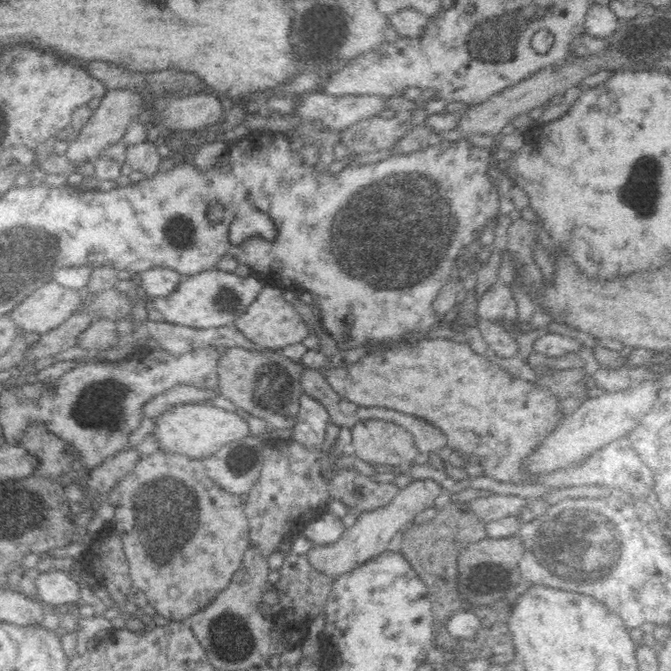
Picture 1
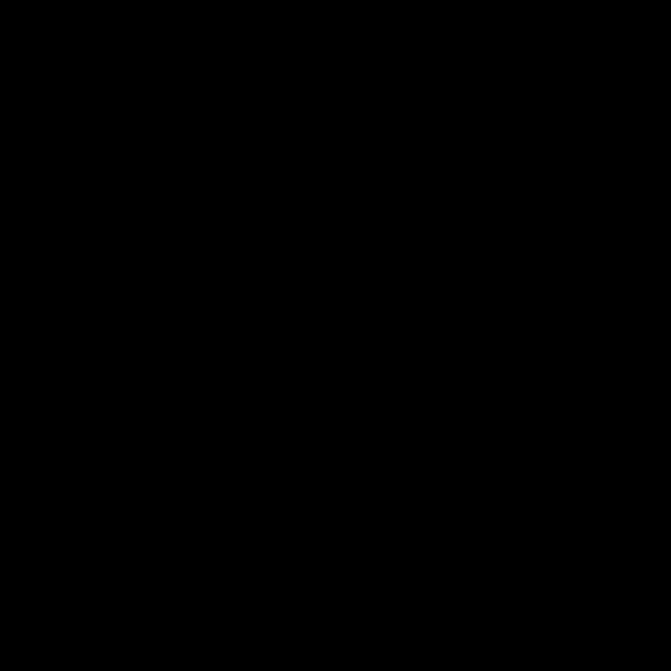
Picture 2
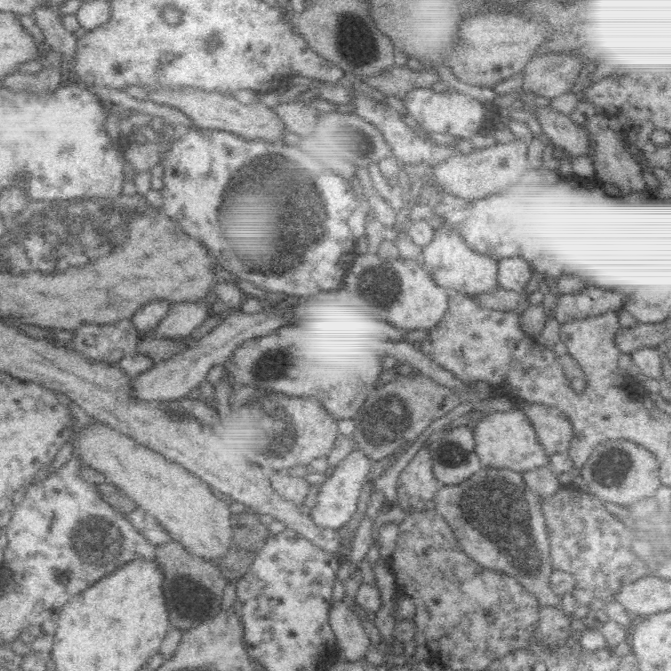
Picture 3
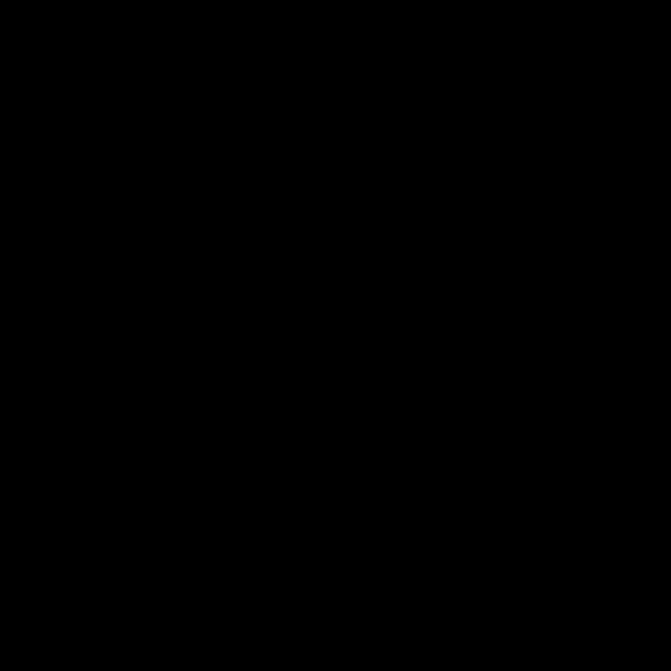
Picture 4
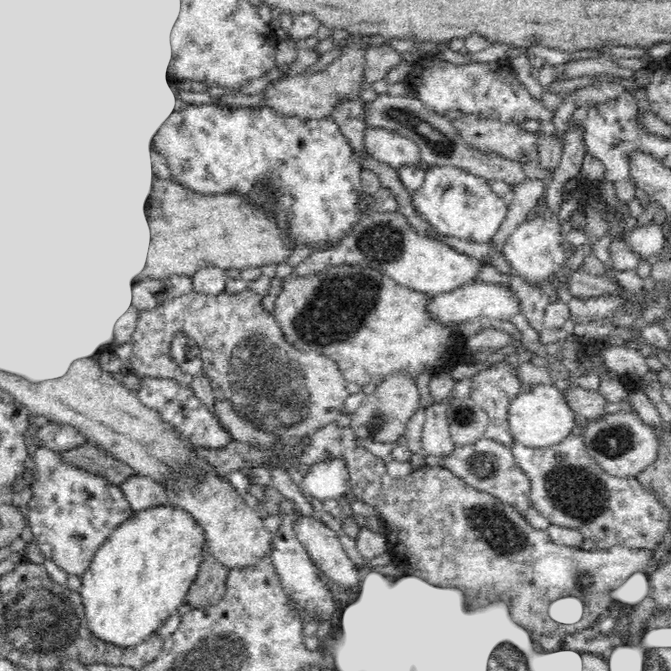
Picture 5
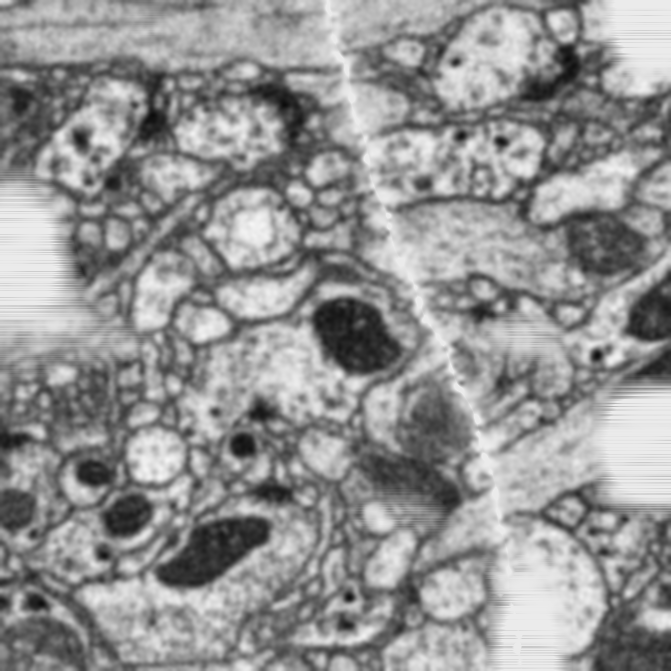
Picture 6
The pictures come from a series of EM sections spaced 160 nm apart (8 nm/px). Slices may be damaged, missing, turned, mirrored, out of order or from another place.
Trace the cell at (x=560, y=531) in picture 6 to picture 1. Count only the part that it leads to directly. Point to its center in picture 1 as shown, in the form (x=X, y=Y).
(x=579, y=652)

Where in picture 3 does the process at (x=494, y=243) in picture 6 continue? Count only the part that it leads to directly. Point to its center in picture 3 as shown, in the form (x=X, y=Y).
(x=62, y=265)

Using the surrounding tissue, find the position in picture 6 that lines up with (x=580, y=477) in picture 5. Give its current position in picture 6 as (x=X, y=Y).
(x=125, y=507)

